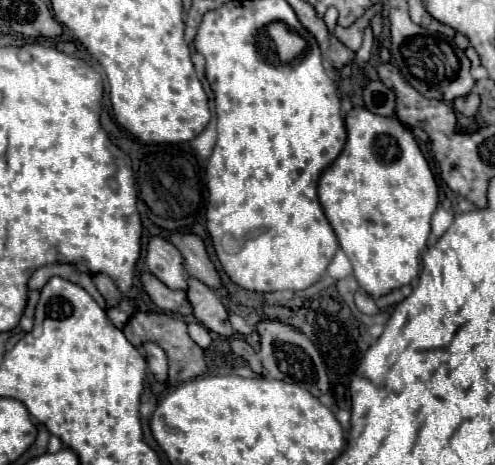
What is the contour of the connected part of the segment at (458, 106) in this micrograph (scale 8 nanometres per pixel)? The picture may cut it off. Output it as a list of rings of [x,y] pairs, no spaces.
[[[469,93],[465,97],[457,97],[453,101],[453,109],[463,113],[463,115],[467,115],[467,117],[473,117],[477,113],[477,109],[479,109],[479,95]]]

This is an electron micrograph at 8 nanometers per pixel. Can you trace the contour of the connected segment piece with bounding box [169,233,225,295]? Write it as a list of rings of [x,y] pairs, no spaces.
[[[173,233],[169,237],[169,241],[179,249],[179,253],[183,255],[183,267],[185,267],[185,273],[189,277],[195,277],[195,279],[201,279],[205,285],[217,289],[219,293],[225,295],[225,289],[221,287],[221,279],[205,251],[205,245],[203,241],[193,235],[193,233]]]

